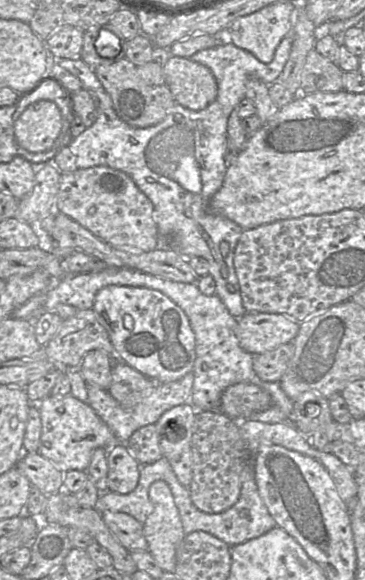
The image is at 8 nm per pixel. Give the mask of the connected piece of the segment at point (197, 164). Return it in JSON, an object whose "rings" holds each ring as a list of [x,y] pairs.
{"rings":[[[293,28],[278,45],[270,63],[263,63],[251,52],[235,46],[228,41],[224,34],[220,37],[221,42],[218,45],[200,50],[190,57],[193,61],[212,71],[218,86],[216,99],[205,109],[198,111],[176,103],[162,121],[146,128],[133,127],[118,116],[111,96],[94,70],[81,58],[60,58],[56,59],[56,62],[77,76],[81,80],[83,88],[94,97],[97,103],[97,119],[94,124],[87,127],[80,135],[73,137],[69,144],[70,150],[76,157],[78,169],[104,165],[127,173],[153,204],[154,220],[160,235],[159,249],[175,250],[183,257],[200,256],[205,258],[210,265],[209,275],[214,278],[216,283],[216,295],[229,313],[238,320],[246,313],[246,310],[242,303],[233,260],[236,245],[244,229],[232,220],[211,211],[209,201],[222,186],[228,167],[226,161],[228,118],[240,102],[246,98],[246,82],[249,78],[258,78],[267,85],[278,80],[289,58],[293,42]]]}

